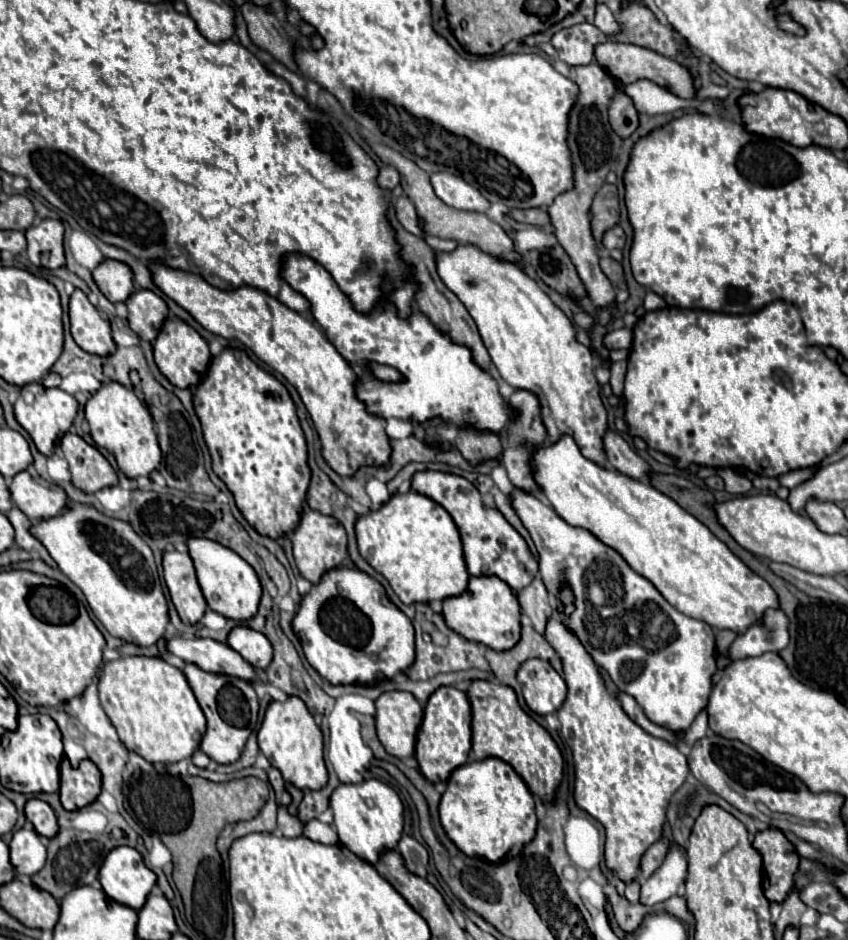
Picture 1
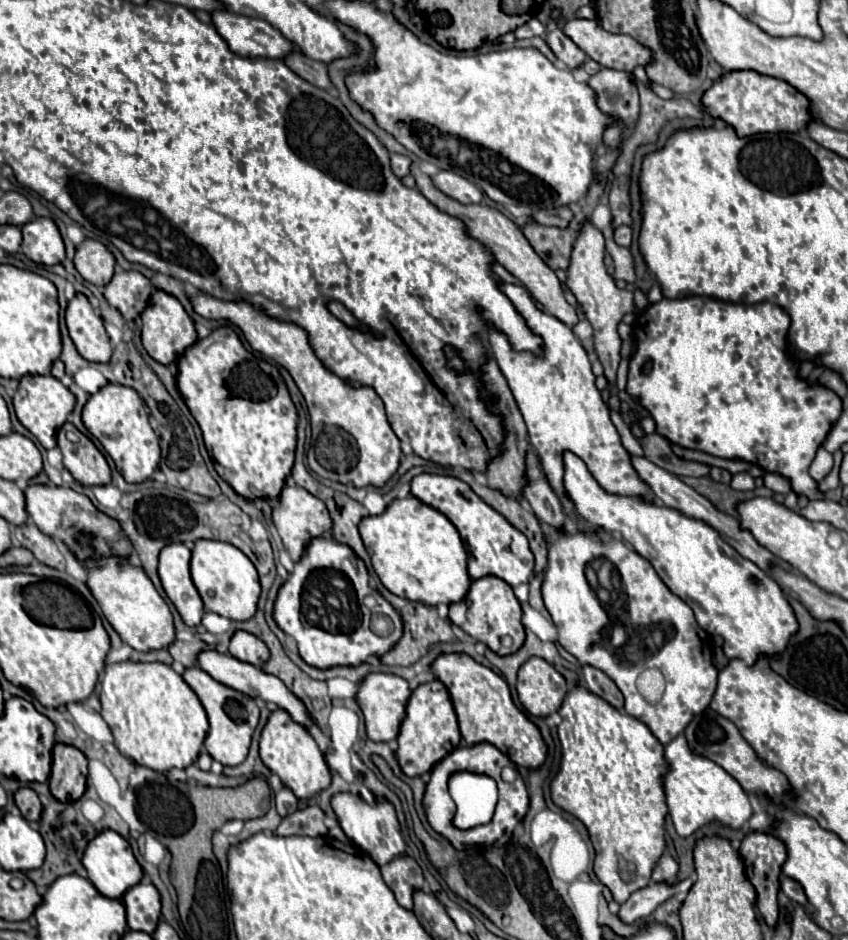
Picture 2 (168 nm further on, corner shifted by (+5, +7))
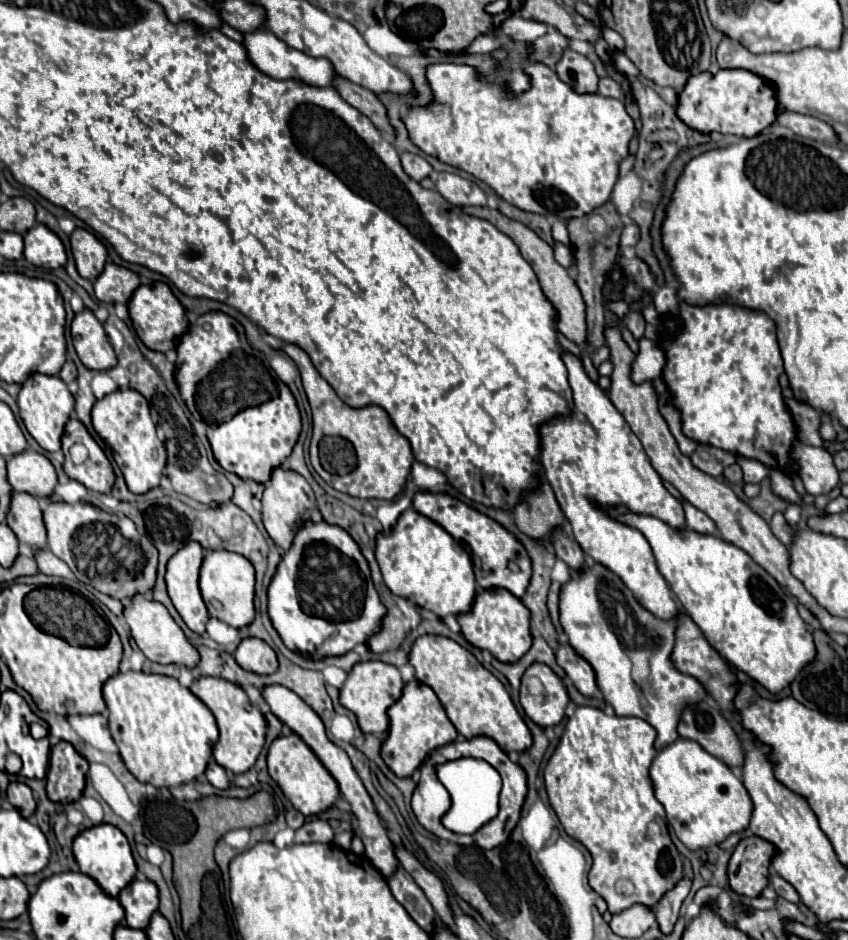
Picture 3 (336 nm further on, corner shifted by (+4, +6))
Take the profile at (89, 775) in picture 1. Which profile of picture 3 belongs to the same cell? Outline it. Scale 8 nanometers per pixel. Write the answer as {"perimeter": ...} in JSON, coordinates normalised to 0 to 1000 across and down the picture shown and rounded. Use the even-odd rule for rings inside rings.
{"perimeter":[[[72,787],[60,796],[60,809],[55,819],[55,847],[63,853],[88,853],[93,851],[98,836],[100,836],[100,823],[105,819],[105,811],[88,800],[88,796]]]}

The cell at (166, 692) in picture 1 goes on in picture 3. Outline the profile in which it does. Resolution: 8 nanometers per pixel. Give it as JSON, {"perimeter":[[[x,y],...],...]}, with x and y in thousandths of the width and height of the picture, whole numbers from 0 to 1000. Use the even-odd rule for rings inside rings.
{"perimeter":[[[140,715],[124,726],[121,743],[129,755],[131,783],[140,794],[147,815],[164,832],[176,832],[183,838],[202,838],[228,832],[242,821],[244,811],[251,804],[251,794],[258,785],[258,777],[249,755],[223,732],[216,732],[206,721],[199,719],[171,715]]]}

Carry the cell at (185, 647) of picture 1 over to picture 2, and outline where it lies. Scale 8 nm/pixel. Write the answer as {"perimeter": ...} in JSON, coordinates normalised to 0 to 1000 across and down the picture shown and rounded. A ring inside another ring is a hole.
{"perimeter":[[[257,690],[236,693],[233,695],[233,710],[238,710],[255,724],[259,724],[259,727],[264,727],[264,729],[269,729],[269,731],[274,731],[278,735],[285,735],[285,737],[290,737],[290,739],[295,739],[300,744],[309,744],[311,748],[325,748],[325,752],[340,756],[344,761],[344,765],[356,769],[358,773],[366,771],[366,765],[361,763],[361,752],[356,750],[356,746],[349,744],[325,718],[318,718],[318,716],[314,716],[314,714],[290,705],[290,703],[283,703],[281,699],[276,699],[271,695],[259,695]]]}

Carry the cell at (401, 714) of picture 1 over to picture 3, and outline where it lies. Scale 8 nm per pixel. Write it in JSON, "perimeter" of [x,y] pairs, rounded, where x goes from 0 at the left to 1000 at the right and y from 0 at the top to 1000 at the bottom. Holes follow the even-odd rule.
{"perimeter":[[[433,702],[433,704],[419,706],[419,711],[414,711],[414,715],[409,717],[409,723],[400,732],[400,747],[402,747],[402,751],[407,751],[409,755],[414,755],[421,762],[421,770],[423,770],[426,779],[430,779],[430,781],[449,779],[452,781],[459,774],[456,755],[461,753],[461,749],[466,749],[471,745],[475,730],[478,728],[473,723],[473,717],[466,709],[445,704],[445,702]]]}

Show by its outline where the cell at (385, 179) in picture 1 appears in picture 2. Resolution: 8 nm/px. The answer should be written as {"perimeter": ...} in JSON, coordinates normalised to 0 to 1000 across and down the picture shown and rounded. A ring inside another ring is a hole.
{"perimeter":[[[460,165],[460,176],[462,176],[465,186],[476,188],[476,186],[481,186],[483,169],[481,169],[481,167],[476,167],[476,165]]]}

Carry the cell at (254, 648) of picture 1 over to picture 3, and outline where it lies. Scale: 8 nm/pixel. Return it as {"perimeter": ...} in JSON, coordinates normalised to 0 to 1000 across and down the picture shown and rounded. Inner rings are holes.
{"perimeter":[[[289,679],[275,698],[287,713],[301,717],[322,717],[329,709],[324,691],[305,679]]]}

